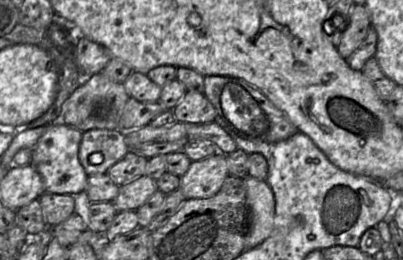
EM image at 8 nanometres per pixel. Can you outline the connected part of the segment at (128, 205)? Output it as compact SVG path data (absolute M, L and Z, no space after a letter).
M141 175L119 187L119 191L113 200L118 212L136 211L157 190L157 181L147 175Z

